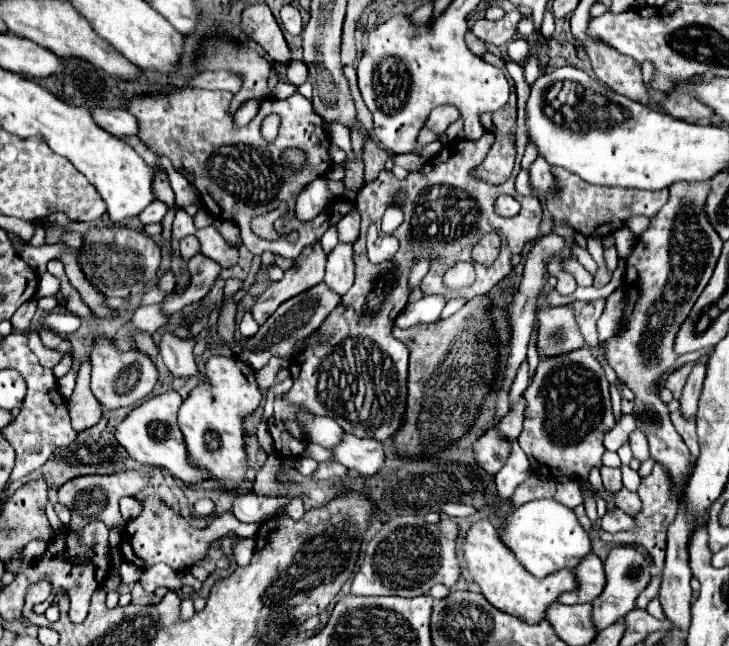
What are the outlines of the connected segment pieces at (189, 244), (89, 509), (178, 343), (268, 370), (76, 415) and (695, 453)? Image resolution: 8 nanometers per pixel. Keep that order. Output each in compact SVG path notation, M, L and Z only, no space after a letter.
M184 238L184 240L180 240L180 256L182 256L182 260L190 260L194 254L198 254L198 244L196 244L196 238Z
M120 472L116 476L78 476L76 480L70 480L64 484L64 488L58 490L58 502L66 504L72 512L70 528L74 532L80 532L88 520L102 520L108 528L112 526L124 526L124 518L120 514L118 502L124 496L138 496L148 484L148 476L144 472Z
M172 332L162 334L160 342L160 354L164 358L166 368L174 378L188 378L188 376L198 376L199 371L192 356L194 340L180 340Z
M272 358L262 370L256 372L258 386L260 386L260 388L272 388L274 378L276 378L276 374L278 374L282 368L288 368L288 362L282 360L282 358Z
M82 362L80 366L74 394L68 400L68 414L70 414L72 428L76 432L96 426L102 418L100 402L92 396L92 390L90 390L90 364L88 362Z
M678 410L678 412L672 412L672 414L670 414L670 420L672 420L676 432L680 434L687 445L692 462L695 462L700 454L695 418L686 418L686 416L682 416L682 412Z

